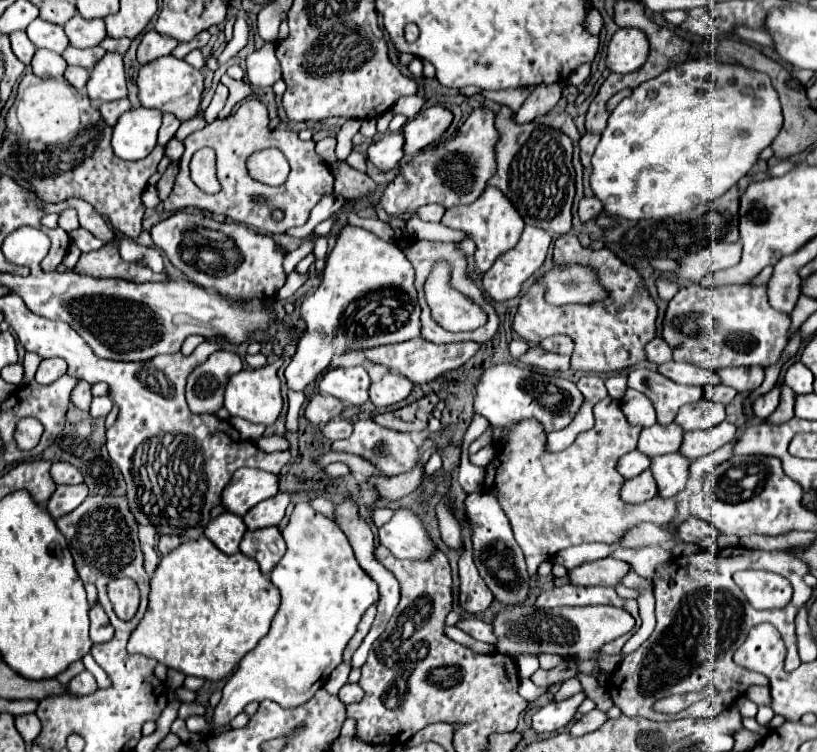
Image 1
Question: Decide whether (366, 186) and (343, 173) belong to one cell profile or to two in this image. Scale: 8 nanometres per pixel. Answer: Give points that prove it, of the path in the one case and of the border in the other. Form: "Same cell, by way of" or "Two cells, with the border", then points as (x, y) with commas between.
Same cell, by way of (364, 187)

